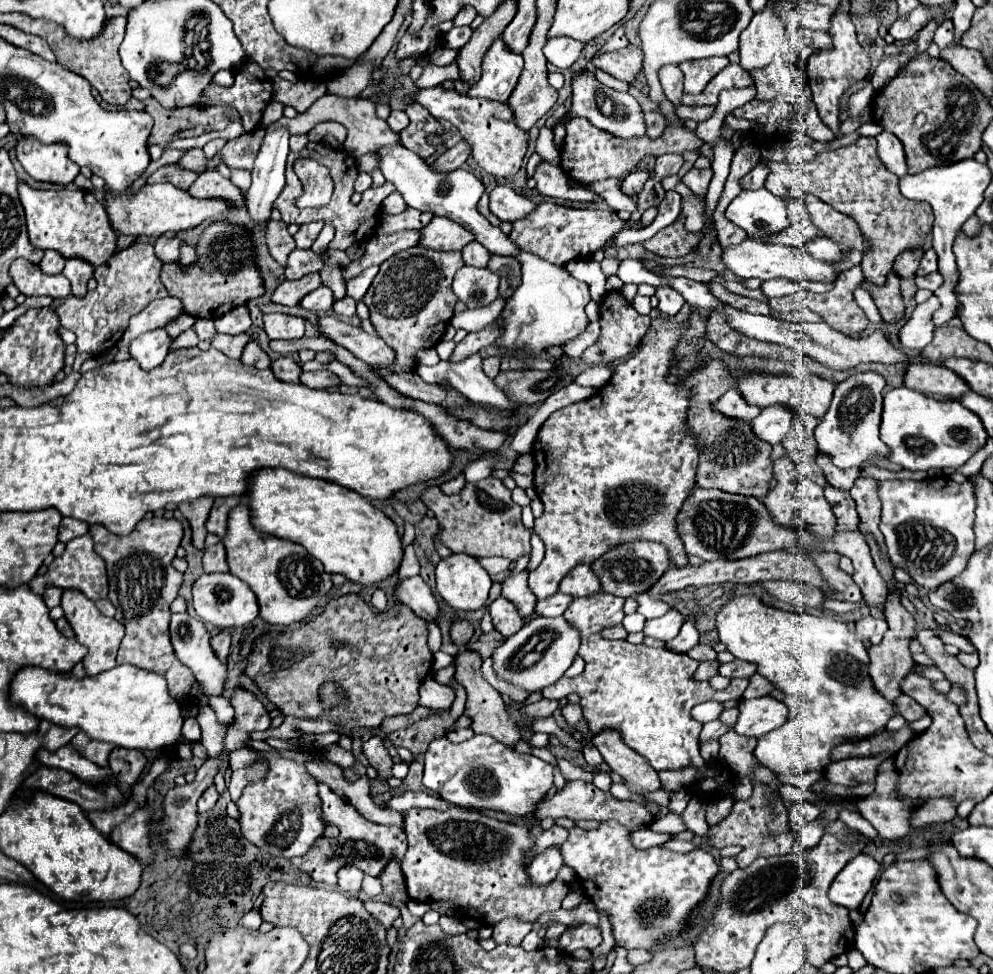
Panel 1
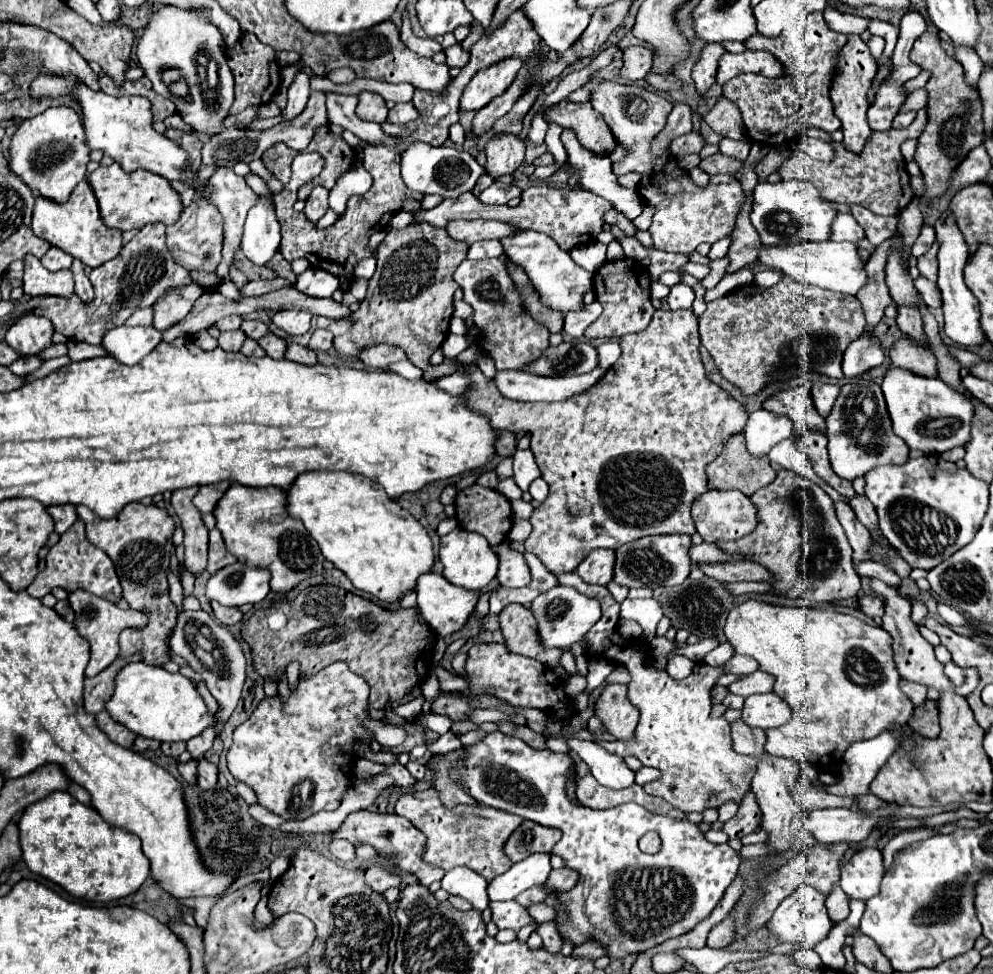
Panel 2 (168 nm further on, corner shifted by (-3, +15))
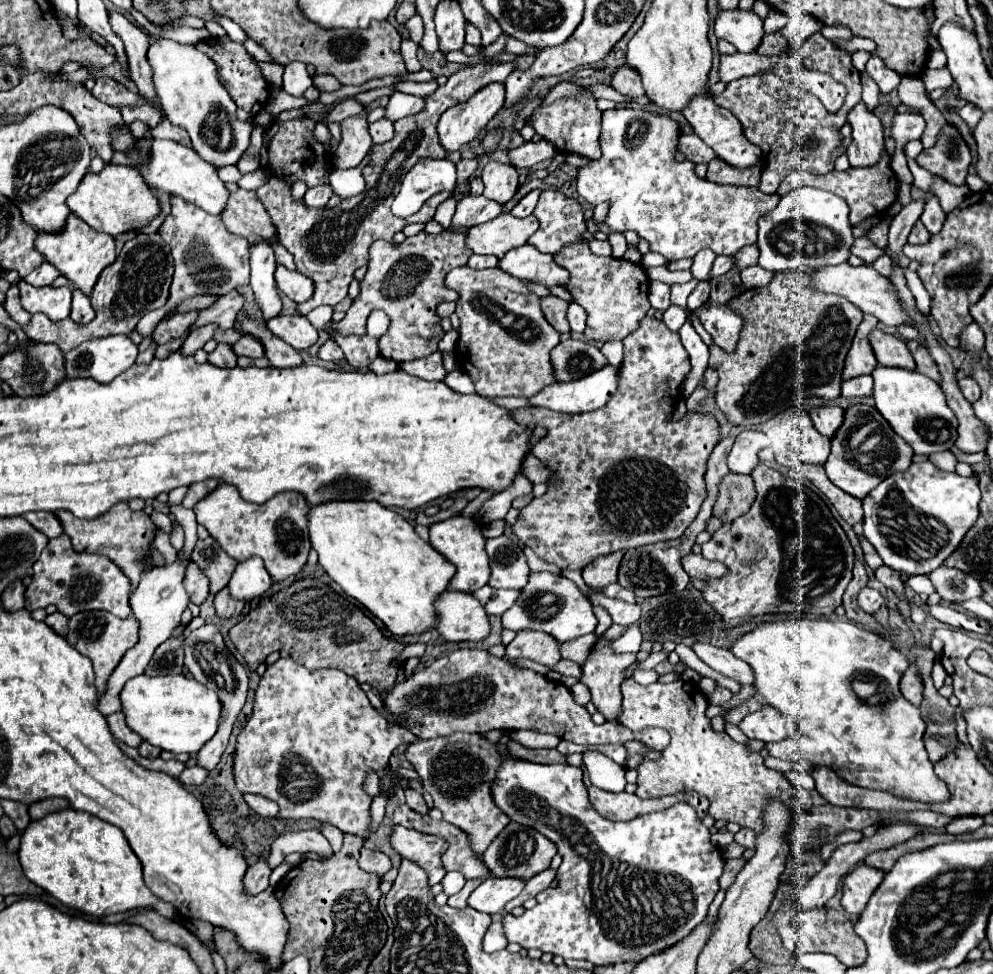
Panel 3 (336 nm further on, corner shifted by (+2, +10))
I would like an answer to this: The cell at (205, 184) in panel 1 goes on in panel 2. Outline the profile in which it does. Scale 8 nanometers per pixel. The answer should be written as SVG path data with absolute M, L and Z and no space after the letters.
M221 167L215 171L215 175L207 181L209 189L211 189L211 197L209 201L221 211L221 215L225 217L225 243L223 243L223 261L217 267L217 279L219 283L227 283L229 281L229 269L235 261L235 253L241 245L241 233L243 233L243 225L245 225L245 217L249 213L249 209L253 205L257 205L257 195L251 191L251 187L245 183L243 177L235 175L233 169L229 167Z

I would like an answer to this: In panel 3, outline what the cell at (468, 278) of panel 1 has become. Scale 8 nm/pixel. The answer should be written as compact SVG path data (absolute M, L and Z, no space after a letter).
M460 266L448 272L446 286L460 294L456 302L460 338L454 356L460 368L474 380L480 396L528 398L554 382L548 352L560 342L560 334L542 316L536 294L500 268L472 270L470 266Z

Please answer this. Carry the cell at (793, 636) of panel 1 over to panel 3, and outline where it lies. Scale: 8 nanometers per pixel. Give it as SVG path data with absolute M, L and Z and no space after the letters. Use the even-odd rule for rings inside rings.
M798 618L760 622L754 630L740 636L730 652L752 666L754 686L758 688L762 702L786 714L786 738L782 742L766 744L770 756L790 762L806 760L816 766L830 766L842 780L854 786L884 790L910 800L940 802L948 798L948 788L934 774L932 762L922 744L926 724L920 710L904 700L898 690L898 682L910 662L886 638L848 620ZM862 686L868 686L870 692L860 690Z

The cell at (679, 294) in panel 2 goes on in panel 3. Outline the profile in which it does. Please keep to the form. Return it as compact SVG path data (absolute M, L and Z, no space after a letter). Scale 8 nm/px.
M672 304L672 306L670 306L666 312L664 312L664 316L662 316L662 322L664 322L664 324L670 328L670 330L678 332L678 330L680 330L680 326L684 324L686 316L688 316L688 308Z

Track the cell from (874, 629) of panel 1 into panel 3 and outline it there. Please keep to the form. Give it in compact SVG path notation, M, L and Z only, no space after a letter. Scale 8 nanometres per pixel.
M866 586L866 588L862 588L862 590L860 590L860 594L858 594L858 606L860 606L866 614L876 614L876 612L880 610L882 602L884 602L882 594L880 594L878 590L868 588L868 586Z

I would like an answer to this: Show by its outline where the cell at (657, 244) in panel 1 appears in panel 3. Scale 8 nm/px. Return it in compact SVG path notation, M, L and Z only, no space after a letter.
M616 106L602 112L602 158L590 162L586 168L578 170L578 194L586 198L592 206L610 202L606 224L614 232L634 230L640 238L650 242L650 250L662 254L668 262L680 258L694 258L698 250L710 248L714 254L736 254L742 246L756 242L758 218L772 210L780 196L764 194L758 188L744 188L732 184L716 184L710 180L698 178L694 172L695 164L676 162L676 146L680 138L678 124L666 116L656 114L646 108L628 108Z

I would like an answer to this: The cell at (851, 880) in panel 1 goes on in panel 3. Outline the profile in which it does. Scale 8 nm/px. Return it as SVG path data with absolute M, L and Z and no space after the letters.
M858 864L852 872L844 876L844 896L842 896L842 908L848 914L858 916L860 910L864 910L868 898L872 892L880 886L884 878L884 872L878 868L872 868L868 864Z

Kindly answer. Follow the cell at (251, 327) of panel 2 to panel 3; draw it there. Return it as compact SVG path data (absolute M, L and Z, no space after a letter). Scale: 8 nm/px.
M230 328L230 330L218 330L214 334L216 342L228 342L228 344L236 344L240 338L242 338L242 334L238 330L234 330L234 328Z

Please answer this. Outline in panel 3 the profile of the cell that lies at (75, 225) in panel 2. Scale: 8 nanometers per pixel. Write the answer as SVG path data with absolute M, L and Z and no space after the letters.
M70 214L66 220L66 226L60 232L38 232L34 240L36 250L54 264L62 276L66 276L74 288L80 288L84 294L92 292L92 286L96 284L96 278L100 272L116 260L116 248L114 238L110 234L100 234L86 226L82 218L76 214Z

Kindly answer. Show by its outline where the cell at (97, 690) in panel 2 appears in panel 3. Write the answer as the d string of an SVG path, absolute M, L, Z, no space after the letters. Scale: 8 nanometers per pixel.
M176 560L176 562L170 564L170 566L156 566L154 570L144 572L144 576L142 576L138 588L132 592L132 596L130 596L130 606L132 606L134 616L136 616L138 622L140 622L140 640L138 640L138 644L136 644L134 648L130 648L130 650L124 654L124 658L120 660L120 664L118 664L118 666L114 668L114 672L110 674L110 678L108 678L108 682L106 682L104 694L98 696L96 708L98 708L100 714L108 716L108 714L112 714L112 712L120 712L120 698L118 698L118 694L120 694L122 686L124 686L130 678L134 678L134 676L138 676L138 674L144 674L144 670L146 670L146 666L148 666L148 662L150 662L154 650L156 650L164 640L168 640L170 634L172 634L172 630L178 626L182 612L188 608L188 594L186 594L184 586L182 586L182 578L184 578L184 568L186 568L186 564L188 564L188 562Z

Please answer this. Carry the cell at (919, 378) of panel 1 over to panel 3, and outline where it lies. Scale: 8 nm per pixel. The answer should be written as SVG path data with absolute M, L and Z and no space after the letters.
M874 328L870 334L870 344L882 366L916 370L916 362L912 360L908 346L898 336L892 336L892 334L886 334L886 332Z

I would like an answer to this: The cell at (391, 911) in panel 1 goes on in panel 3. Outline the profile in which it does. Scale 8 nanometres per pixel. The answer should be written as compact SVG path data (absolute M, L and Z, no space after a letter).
M362 848L360 850L360 862L358 866L364 870L364 872L370 872L370 874L376 874L378 878L382 878L390 868L390 858L382 852L376 852L376 850L366 850Z

